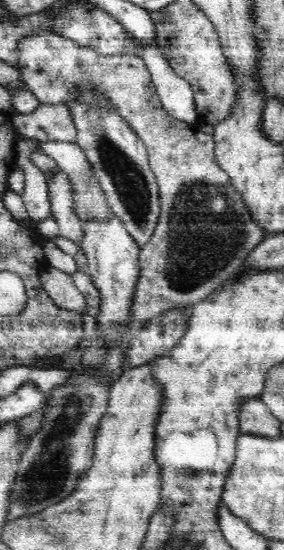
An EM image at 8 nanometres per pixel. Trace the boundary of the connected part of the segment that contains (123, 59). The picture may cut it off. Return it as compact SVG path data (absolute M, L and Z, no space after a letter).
M39 30L37 33L21 38L17 47L16 69L20 73L20 79L38 97L41 104L66 104L76 100L75 98L78 98L82 92L89 96L105 94L109 104L136 131L144 144L150 168L157 180L160 218L156 230L139 254L140 274L134 290L134 298L132 298L132 314L130 314L128 330L112 346L105 346L105 342L94 334L90 340L90 346L86 348L80 360L80 367L82 367L80 374L87 374L87 376L101 374L104 381L110 385L123 372L123 362L127 357L125 354L130 346L130 339L141 331L146 321L166 311L178 307L190 307L197 302L205 301L209 294L230 279L230 276L250 256L250 252L268 234L257 226L250 209L246 209L246 203L242 201L242 195L234 189L230 177L218 165L213 137L201 131L196 124L179 121L164 111L151 73L141 56L100 54L90 47L80 46L70 38L64 38L50 30L48 32Z

